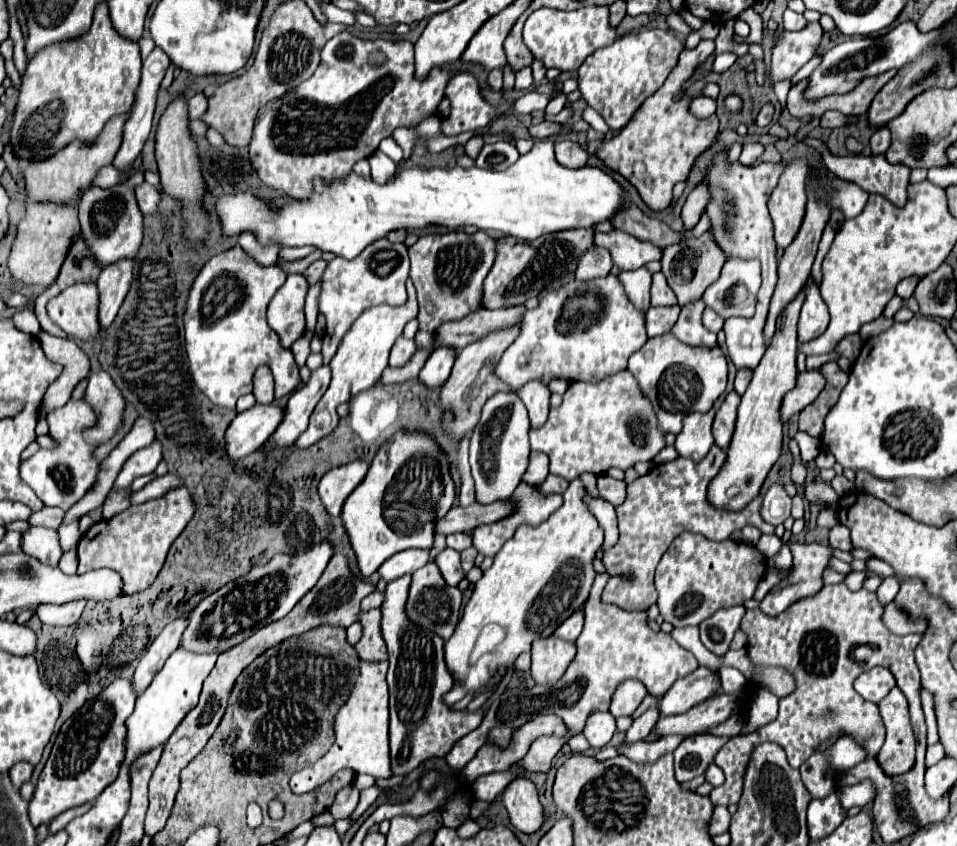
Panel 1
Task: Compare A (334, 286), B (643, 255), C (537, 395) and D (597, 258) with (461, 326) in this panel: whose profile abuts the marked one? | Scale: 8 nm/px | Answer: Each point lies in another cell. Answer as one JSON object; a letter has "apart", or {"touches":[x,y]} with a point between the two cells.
{"A":"apart","B":"apart","C":"apart","D":"apart"}

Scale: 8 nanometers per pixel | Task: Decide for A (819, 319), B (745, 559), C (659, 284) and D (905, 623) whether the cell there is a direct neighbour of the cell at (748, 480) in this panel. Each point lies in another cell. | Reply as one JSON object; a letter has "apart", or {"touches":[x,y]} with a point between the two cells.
{"A":{"touches":[799,317]},"B":"apart","C":"apart","D":"apart"}

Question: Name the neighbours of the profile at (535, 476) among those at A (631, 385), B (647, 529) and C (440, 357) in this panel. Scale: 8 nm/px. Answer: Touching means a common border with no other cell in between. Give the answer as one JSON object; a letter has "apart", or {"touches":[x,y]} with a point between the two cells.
{"A":{"touches":[546,455]},"B":"apart","C":"apart"}

